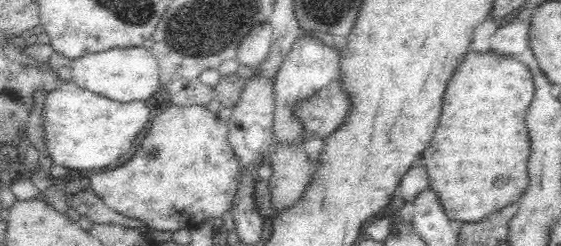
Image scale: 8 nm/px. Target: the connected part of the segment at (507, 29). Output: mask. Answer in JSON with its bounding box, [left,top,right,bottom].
[489,17,530,61]

